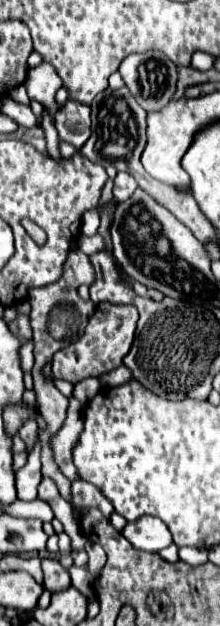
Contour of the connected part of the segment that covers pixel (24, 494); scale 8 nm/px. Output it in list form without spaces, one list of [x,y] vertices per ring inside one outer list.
[[[40,428],[38,429],[36,447],[28,457],[28,463],[16,471],[16,491],[20,501],[34,501],[36,499],[36,489],[40,485],[40,453],[41,441],[39,438]]]

